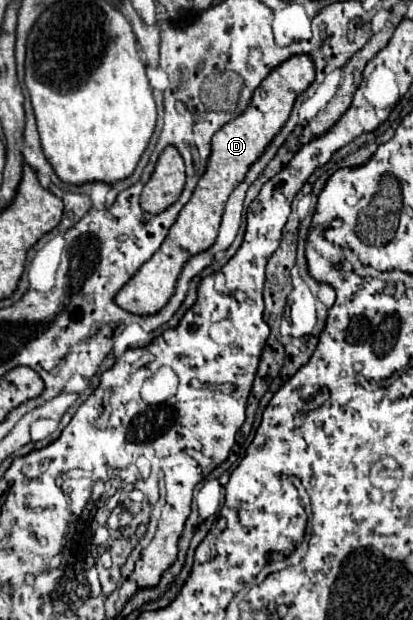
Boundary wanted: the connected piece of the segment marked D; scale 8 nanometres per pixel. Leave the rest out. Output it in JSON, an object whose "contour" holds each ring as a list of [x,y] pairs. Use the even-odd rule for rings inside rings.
{"contour":[[[295,54],[289,60],[281,62],[277,68],[269,72],[269,76],[259,84],[253,92],[249,106],[231,122],[223,124],[211,138],[211,156],[207,158],[207,168],[199,178],[189,202],[179,212],[177,220],[169,228],[167,238],[161,248],[131,276],[131,280],[117,292],[115,304],[131,314],[155,314],[165,306],[165,302],[173,294],[173,286],[185,266],[185,262],[197,254],[207,250],[219,232],[221,214],[225,202],[233,188],[245,178],[249,166],[263,154],[267,144],[275,138],[275,134],[287,122],[295,98],[307,90],[307,86],[315,80],[315,64],[309,54]]]}

